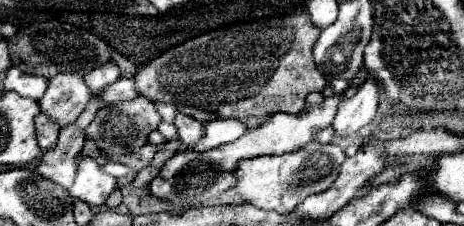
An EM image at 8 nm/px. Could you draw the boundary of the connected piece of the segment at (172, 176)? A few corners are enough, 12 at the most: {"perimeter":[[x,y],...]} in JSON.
{"perimeter":[[346,92],[268,114],[234,142],[176,152],[150,182],[178,208],[202,206],[238,184],[244,158],[298,152],[332,124]]}

